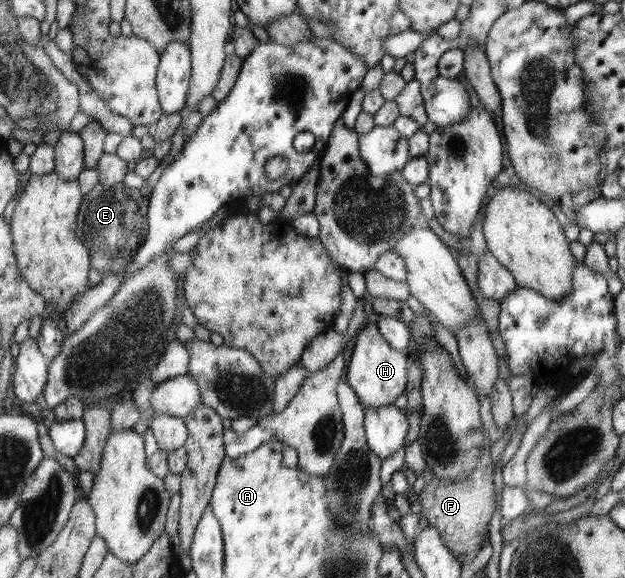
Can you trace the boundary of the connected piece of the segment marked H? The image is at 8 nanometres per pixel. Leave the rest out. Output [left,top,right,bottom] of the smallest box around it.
[347,322,409,408]

